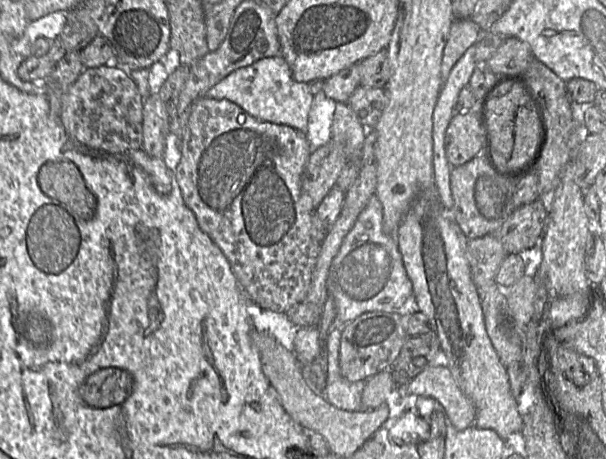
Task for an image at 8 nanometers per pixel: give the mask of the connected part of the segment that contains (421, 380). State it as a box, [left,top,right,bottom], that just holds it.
[400,365,476,430]

